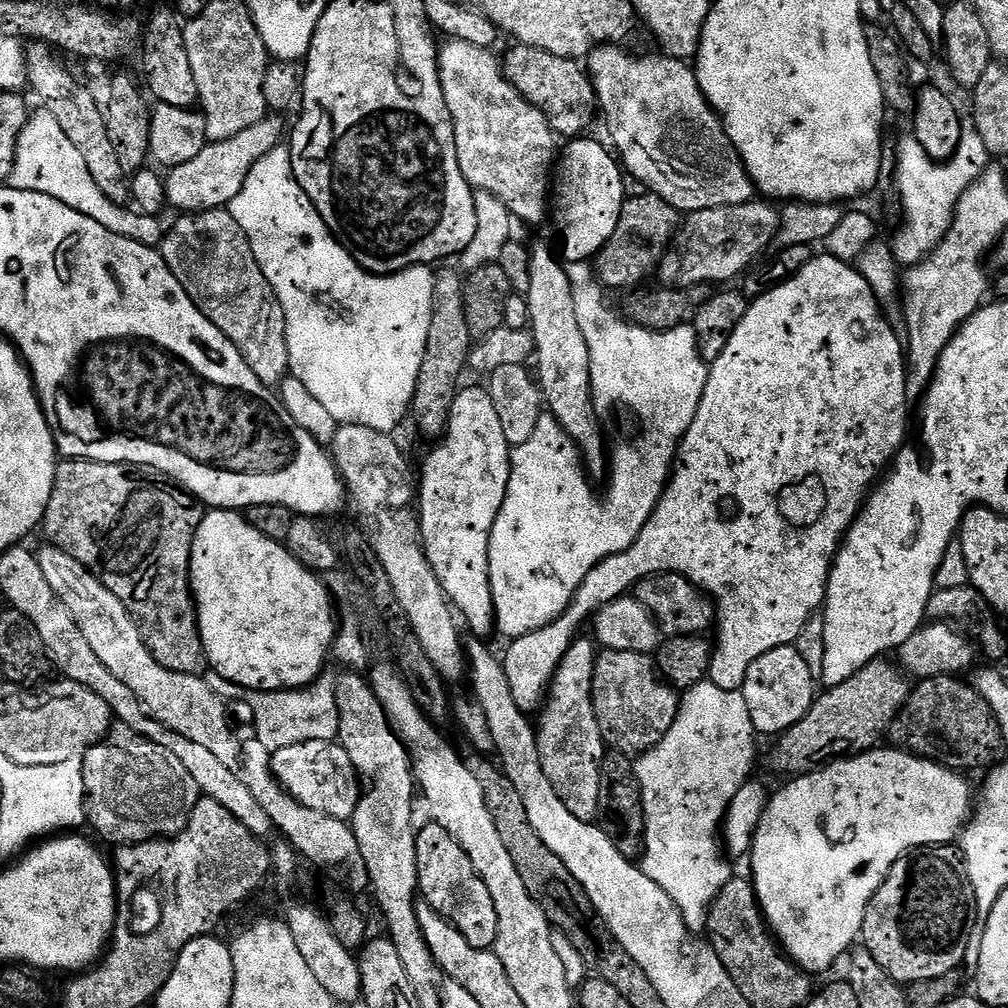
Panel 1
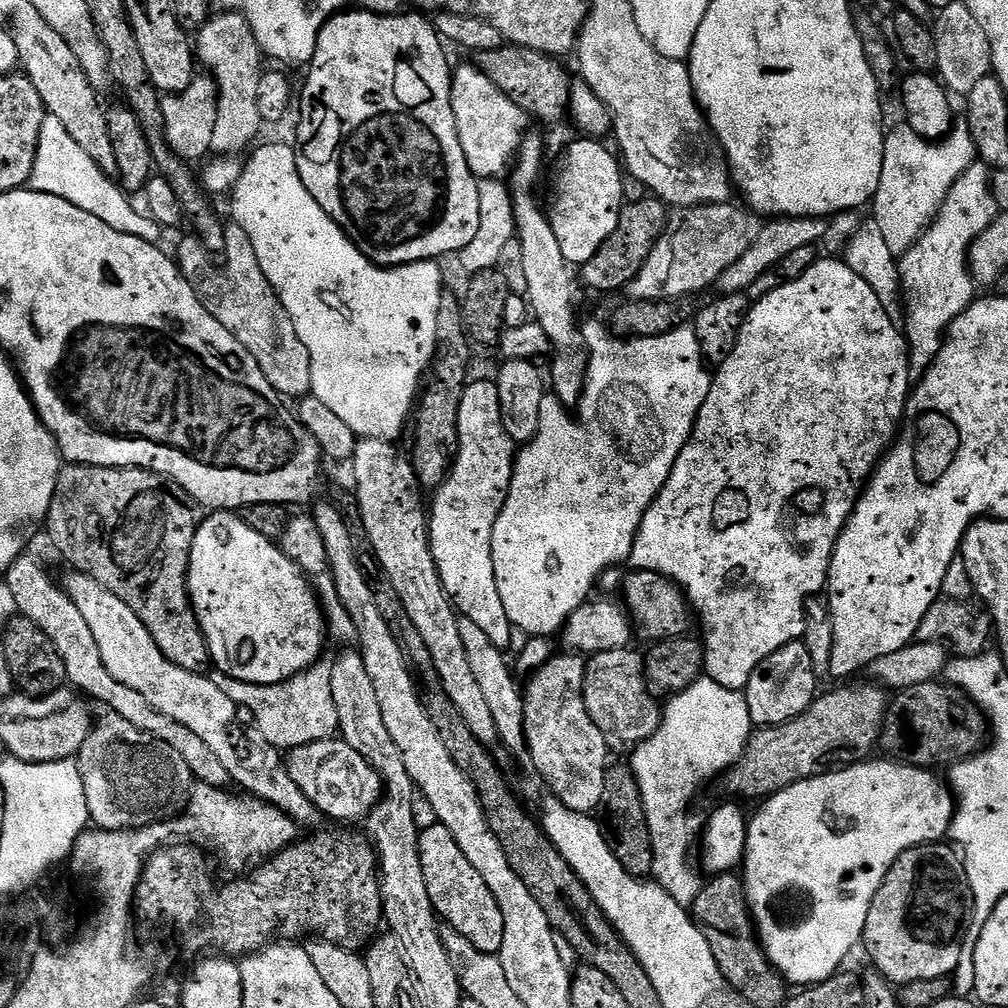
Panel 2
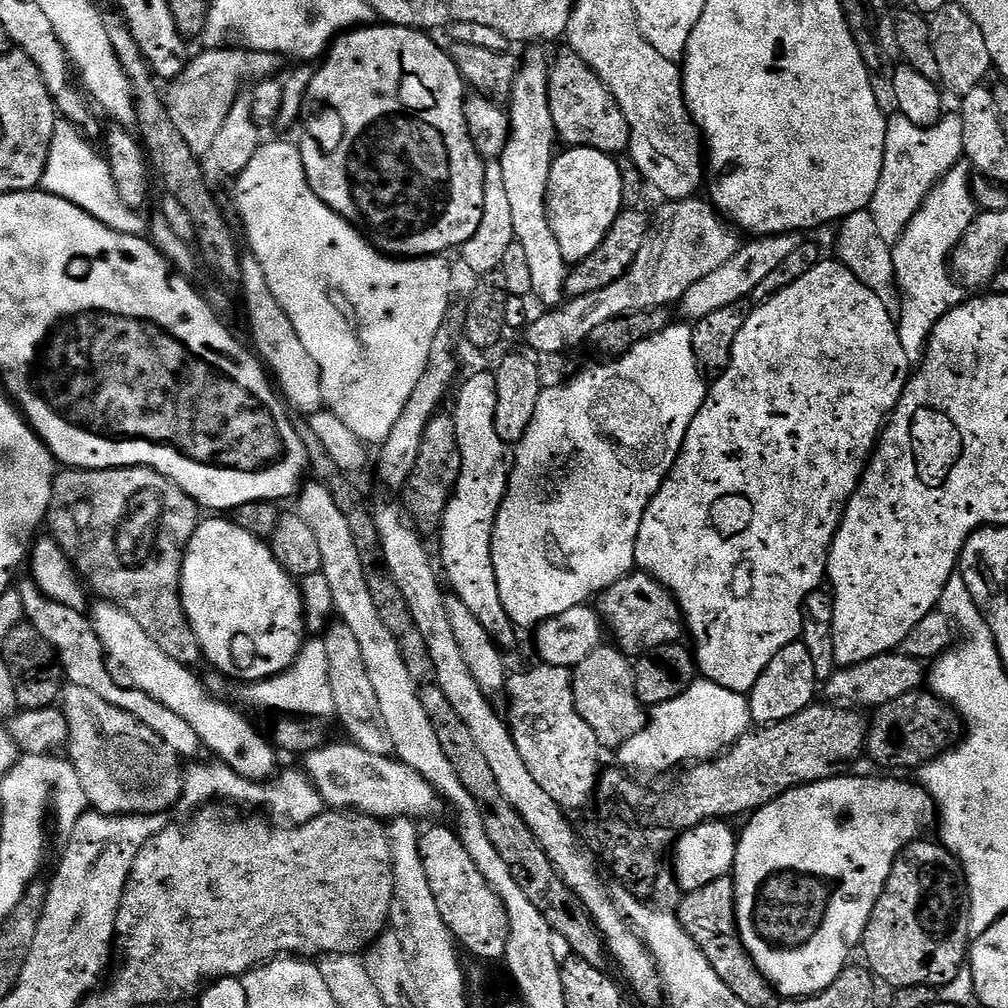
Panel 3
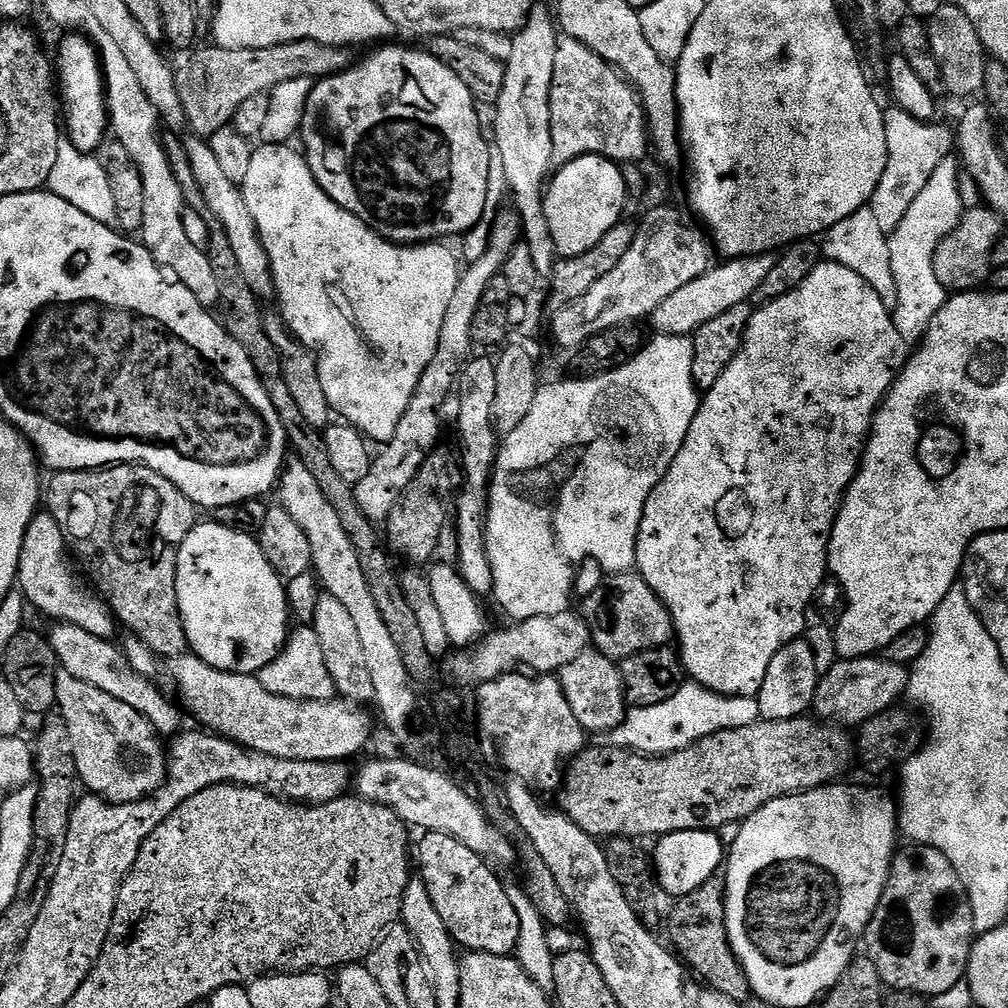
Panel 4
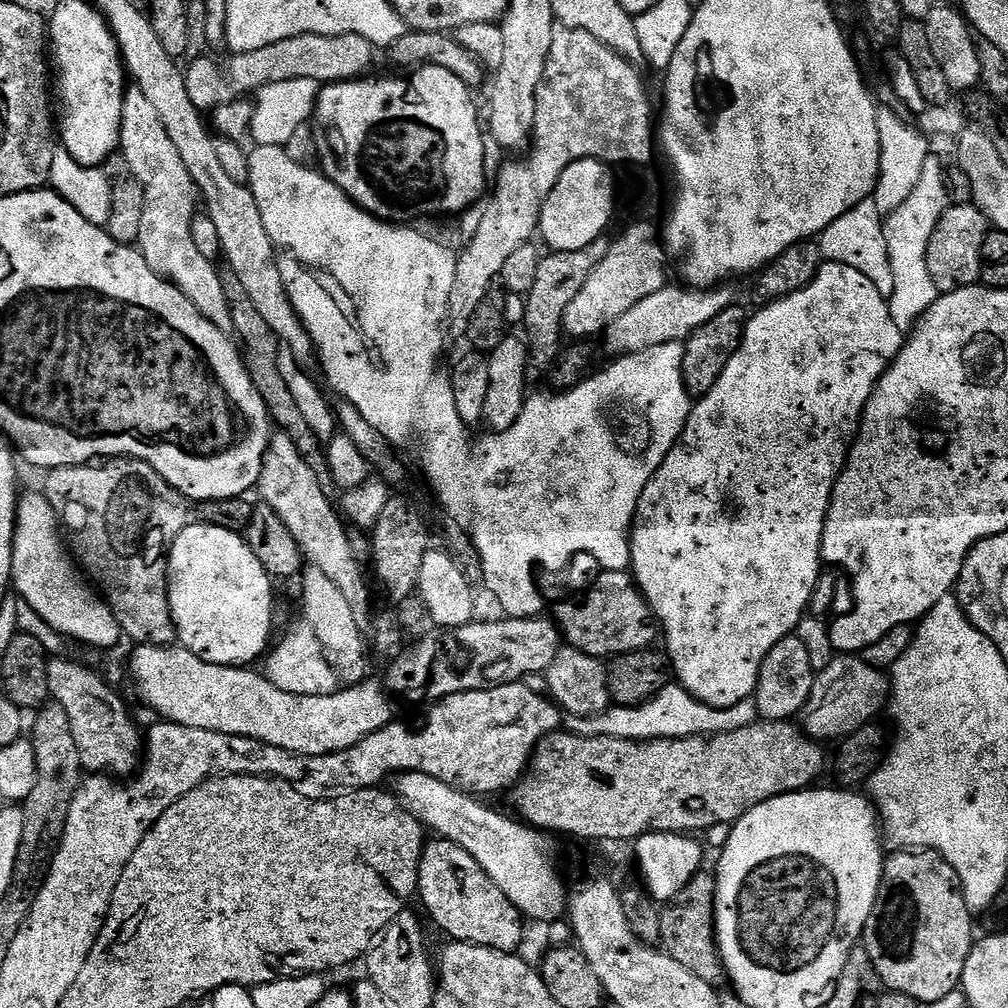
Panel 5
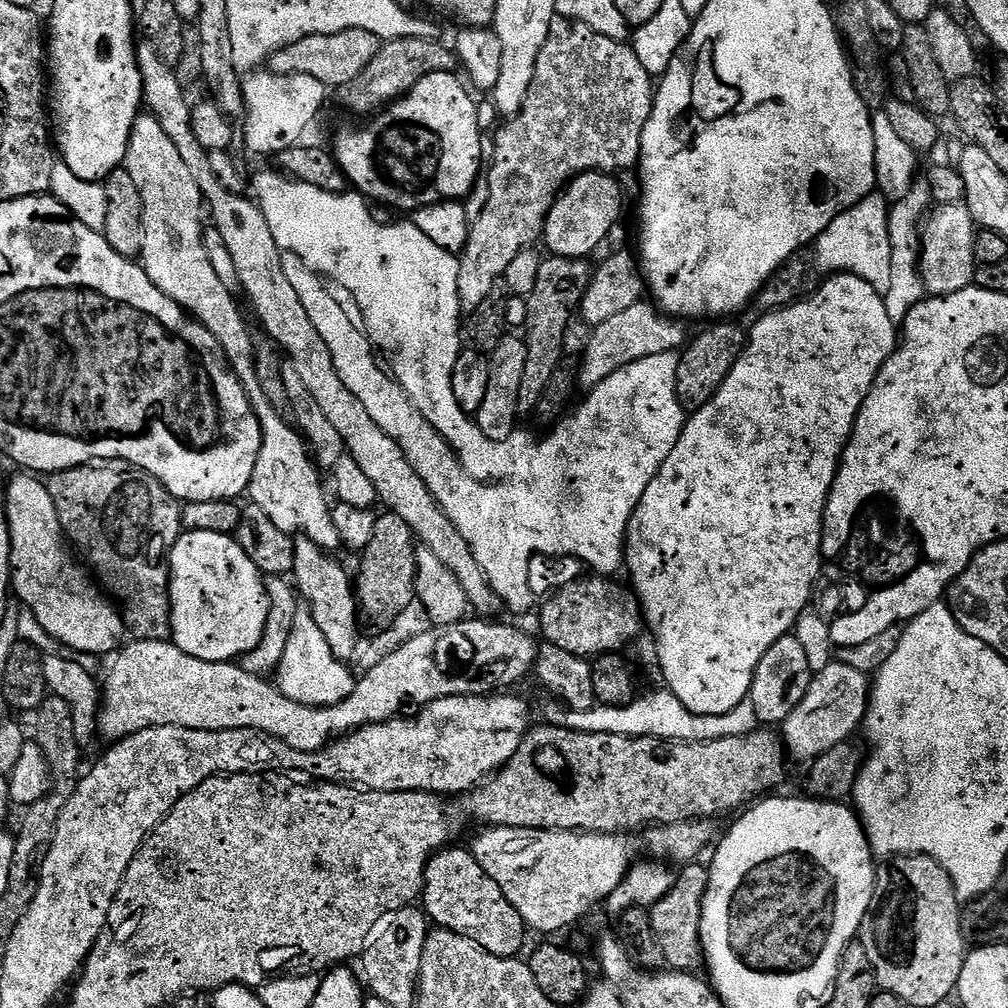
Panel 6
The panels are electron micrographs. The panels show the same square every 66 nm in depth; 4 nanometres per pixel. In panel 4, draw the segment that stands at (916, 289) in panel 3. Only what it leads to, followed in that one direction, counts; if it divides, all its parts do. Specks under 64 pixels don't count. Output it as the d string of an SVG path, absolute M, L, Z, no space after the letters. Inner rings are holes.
M955 155L942 158L934 174L930 174L930 182L926 182L910 210L906 210L906 218L898 222L888 237L890 270L894 270L894 286L898 286L898 302L891 309L892 321L898 326L898 334L902 334L902 342L910 346L919 345L924 339L930 322L934 322L934 314L942 310L950 295L942 282L938 282L938 274L934 274L934 254L940 243L959 226L966 211L962 198L958 198L961 171L961 161Z

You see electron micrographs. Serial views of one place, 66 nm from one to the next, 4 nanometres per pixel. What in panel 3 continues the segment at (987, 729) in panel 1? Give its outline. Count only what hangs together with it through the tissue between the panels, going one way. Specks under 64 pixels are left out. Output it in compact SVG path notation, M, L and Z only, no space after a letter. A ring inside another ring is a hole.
M917 690L910 694L902 694L902 698L894 698L894 702L886 702L882 707L875 709L871 713L870 719L868 720L868 739L866 741L866 756L867 759L872 759L877 764L877 769L888 770L884 768L913 768L913 770L919 770L924 767L925 764L929 764L931 760L937 760L943 752L948 751L949 748L953 747L958 740L958 732L956 736L956 724L961 723L962 717L955 708L944 703L943 700L939 700L931 690Z

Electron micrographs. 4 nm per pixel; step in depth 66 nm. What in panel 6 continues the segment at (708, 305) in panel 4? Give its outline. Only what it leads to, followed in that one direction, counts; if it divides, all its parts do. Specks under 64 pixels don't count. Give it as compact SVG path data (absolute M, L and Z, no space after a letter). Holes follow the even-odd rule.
M641 300L627 310L614 314L608 321L593 327L593 332L586 344L586 350L579 361L577 369L577 385L589 392L597 388L603 381L642 358L653 357L654 354L676 352L683 349L690 339L685 321L679 318L669 318L653 303Z

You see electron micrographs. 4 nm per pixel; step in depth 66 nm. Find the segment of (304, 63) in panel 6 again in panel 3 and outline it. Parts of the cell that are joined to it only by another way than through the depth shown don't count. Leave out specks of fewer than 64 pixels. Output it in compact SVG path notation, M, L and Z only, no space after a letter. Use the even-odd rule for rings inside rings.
M212 46L208 52L200 52L191 57L188 65L167 85L163 93L164 105L168 108L170 122L178 129L178 134L190 146L197 158L207 157L214 137L222 122L226 122L226 114L230 112L234 102L241 95L240 84L251 85L253 82L270 80L279 77L280 67L286 64L285 57L273 52L256 52L252 48L235 46Z

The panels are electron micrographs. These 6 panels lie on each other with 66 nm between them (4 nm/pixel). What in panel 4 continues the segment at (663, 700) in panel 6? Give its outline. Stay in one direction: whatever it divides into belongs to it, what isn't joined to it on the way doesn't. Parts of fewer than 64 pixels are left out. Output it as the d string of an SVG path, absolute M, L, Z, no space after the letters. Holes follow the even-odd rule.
M685 682L670 698L657 705L632 708L620 723L607 733L606 740L611 747L627 748L646 756L668 756L683 748L689 748L696 741L722 730L734 730L750 726L761 719L760 707L751 696L719 696L695 682Z

